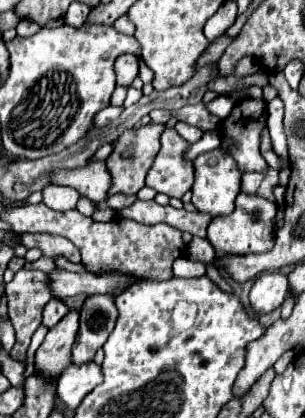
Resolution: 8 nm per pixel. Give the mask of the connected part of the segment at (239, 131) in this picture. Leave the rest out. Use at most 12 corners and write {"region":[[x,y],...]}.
{"region":[[238,100],[222,122],[242,172],[268,168],[260,154],[262,100]]}

